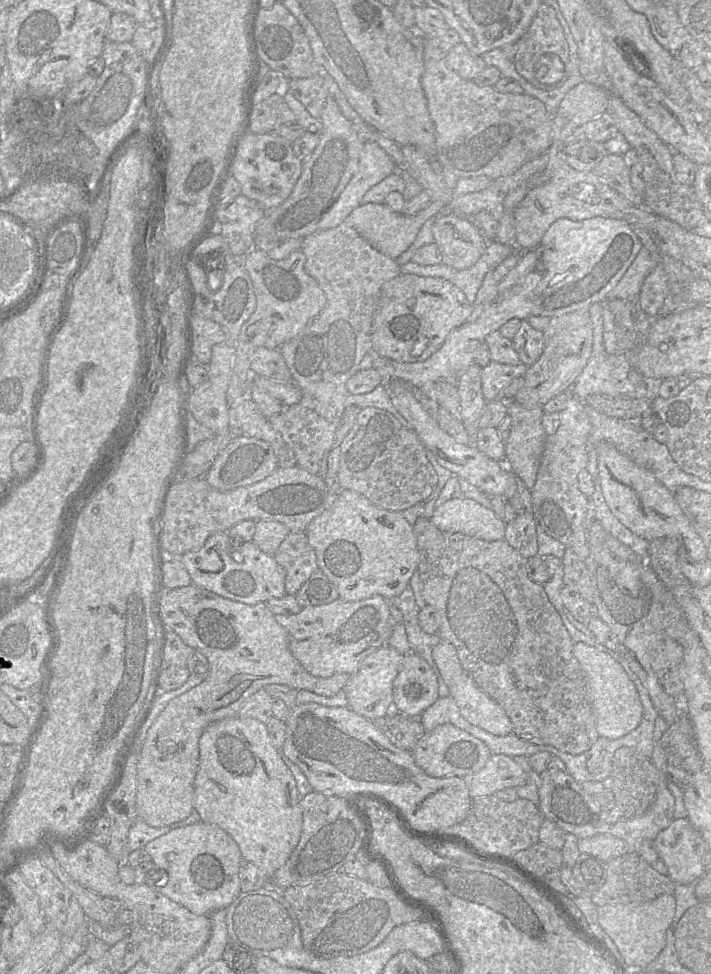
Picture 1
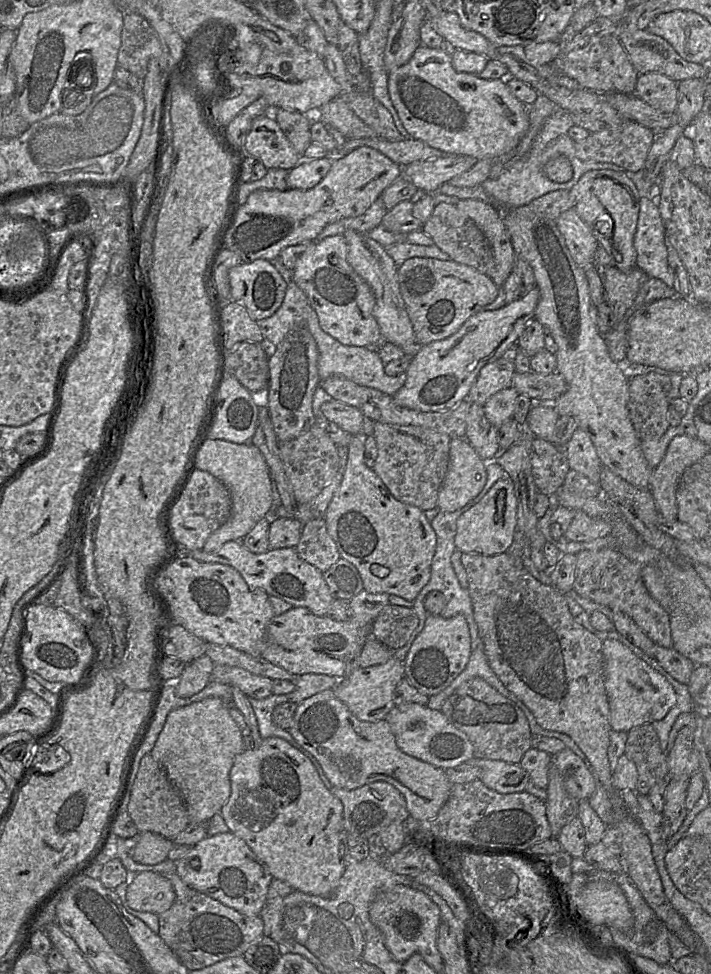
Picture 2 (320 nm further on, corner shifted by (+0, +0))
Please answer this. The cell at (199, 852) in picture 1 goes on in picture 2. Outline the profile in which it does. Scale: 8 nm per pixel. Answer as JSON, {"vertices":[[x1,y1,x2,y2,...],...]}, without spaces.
{"vertices":[[230,831,205,837,175,863,177,875,186,885,243,915,259,916,267,903,267,891,273,877,267,866,253,853,246,842]]}

